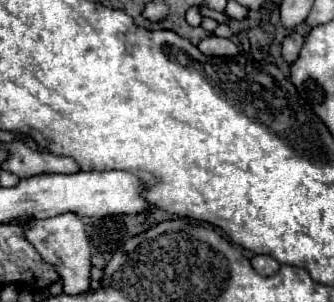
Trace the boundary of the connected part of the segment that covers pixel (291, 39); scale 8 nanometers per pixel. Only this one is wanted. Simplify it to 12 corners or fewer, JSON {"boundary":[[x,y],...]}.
{"boundary":[[291,34],[283,42],[287,64],[297,60],[303,48],[303,36]]}

